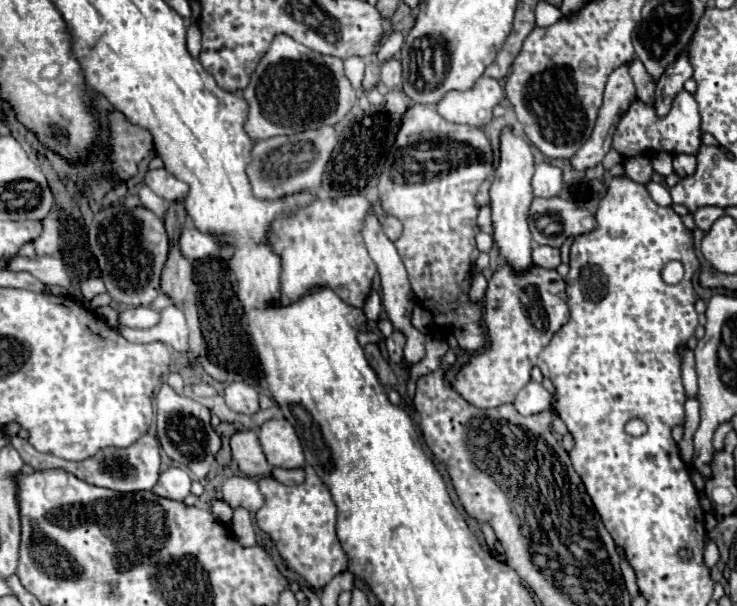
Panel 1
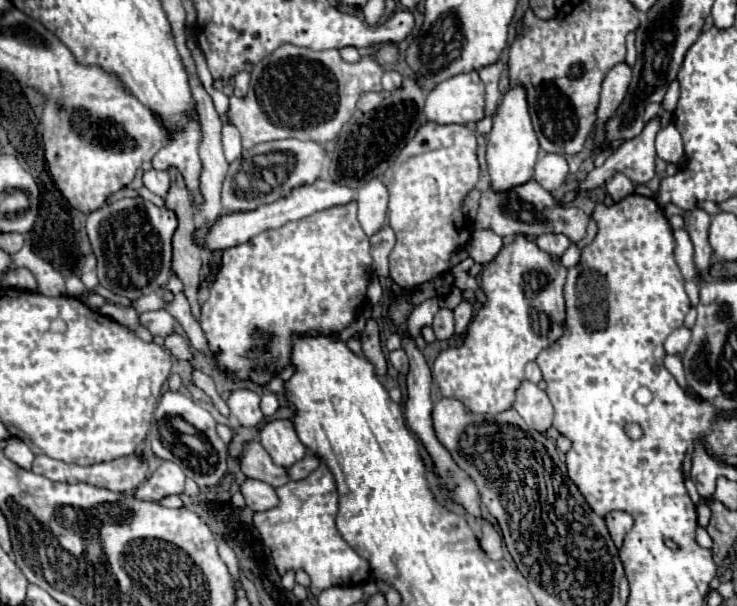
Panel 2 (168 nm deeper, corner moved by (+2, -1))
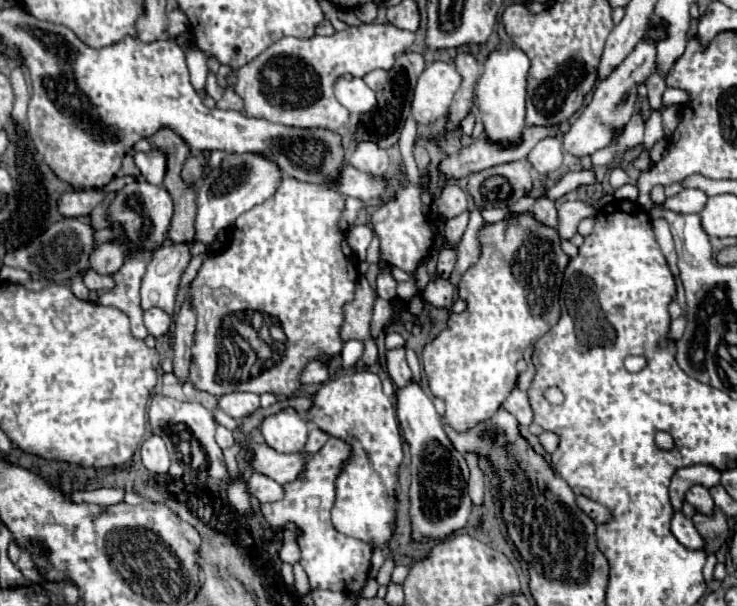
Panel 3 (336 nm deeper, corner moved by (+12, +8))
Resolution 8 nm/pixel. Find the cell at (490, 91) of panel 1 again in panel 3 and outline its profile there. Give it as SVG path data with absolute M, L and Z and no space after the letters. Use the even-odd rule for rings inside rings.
M434 61L418 77L412 101L412 117L420 125L436 123L446 117L456 91L460 89L460 73L452 63Z

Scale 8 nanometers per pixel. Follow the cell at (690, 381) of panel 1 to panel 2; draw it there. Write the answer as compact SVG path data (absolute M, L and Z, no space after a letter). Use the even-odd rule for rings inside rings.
M682 326L682 328L674 330L674 332L668 336L664 348L666 348L666 352L684 354L684 350L688 348L688 342L690 342L690 330L688 330L686 326Z

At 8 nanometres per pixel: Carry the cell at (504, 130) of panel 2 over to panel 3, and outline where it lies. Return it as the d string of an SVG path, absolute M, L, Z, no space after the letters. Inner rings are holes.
M512 47L508 51L492 53L484 63L484 73L476 83L476 107L480 111L480 121L484 125L484 135L488 141L516 147L524 133L524 97L526 97L526 75L528 57L524 51Z

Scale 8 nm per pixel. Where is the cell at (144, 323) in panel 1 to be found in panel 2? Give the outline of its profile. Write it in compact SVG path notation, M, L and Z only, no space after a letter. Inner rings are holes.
M154 310L154 312L144 312L142 316L142 324L146 324L146 328L154 334L154 336L170 336L174 332L174 324L176 320L166 312L166 310Z

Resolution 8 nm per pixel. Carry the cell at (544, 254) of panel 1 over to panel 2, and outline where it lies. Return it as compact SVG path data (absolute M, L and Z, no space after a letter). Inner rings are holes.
M542 234L536 238L536 244L544 250L544 252L550 252L554 256L562 256L566 252L566 248L570 246L570 240L564 236L564 234Z

